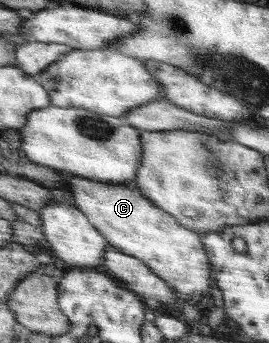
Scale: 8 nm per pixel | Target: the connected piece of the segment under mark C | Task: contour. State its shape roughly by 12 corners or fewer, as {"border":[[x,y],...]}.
{"border":[[79,176],[74,205],[182,300],[211,295],[200,233],[135,187]]}

